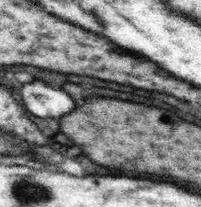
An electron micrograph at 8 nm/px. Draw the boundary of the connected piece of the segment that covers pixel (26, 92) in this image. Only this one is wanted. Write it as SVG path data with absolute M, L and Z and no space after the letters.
M43 81L29 83L21 89L25 107L37 117L63 117L75 109L71 95L61 89L53 89Z

